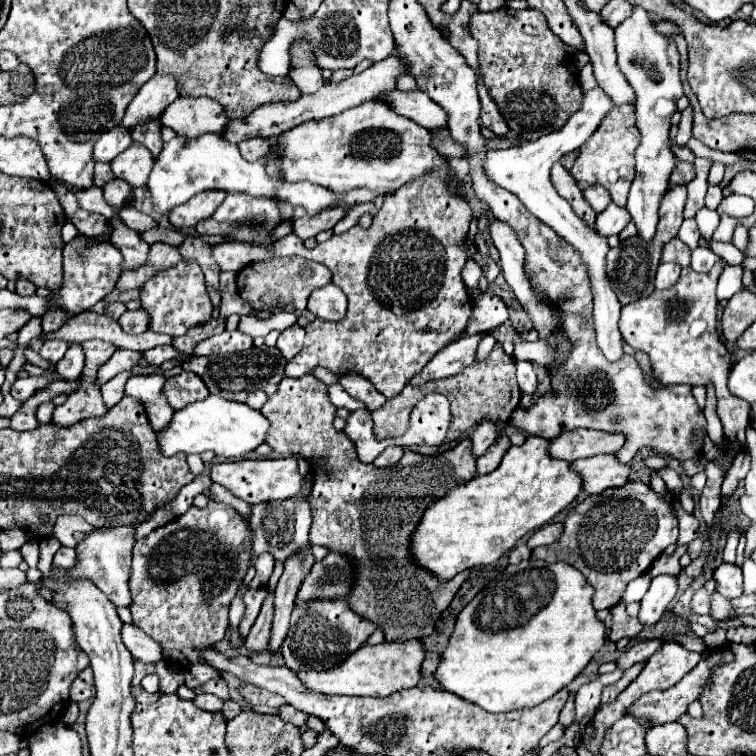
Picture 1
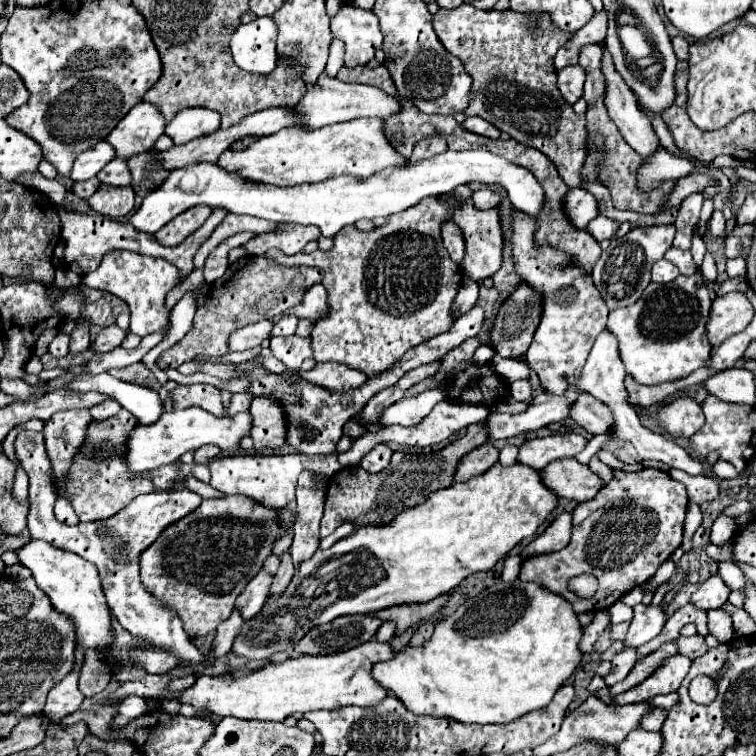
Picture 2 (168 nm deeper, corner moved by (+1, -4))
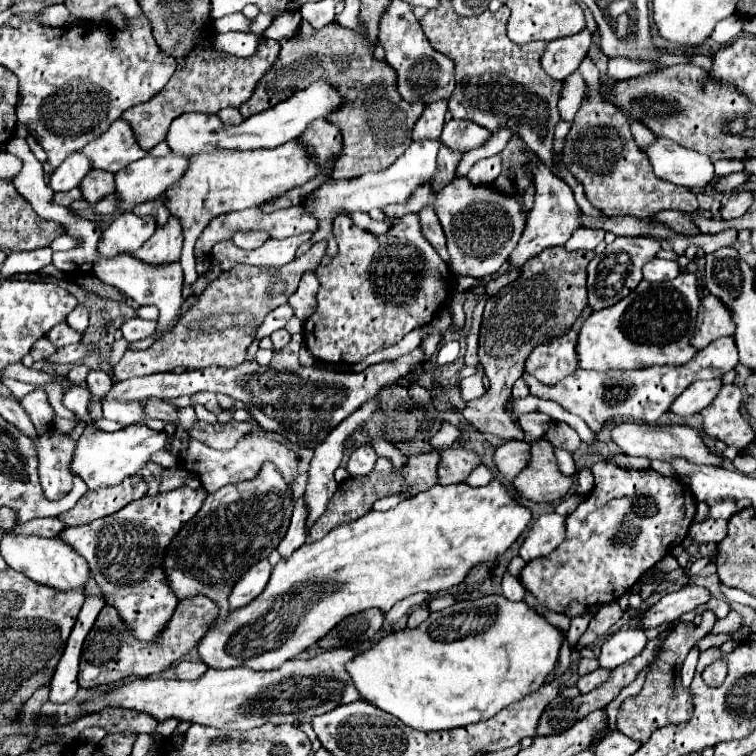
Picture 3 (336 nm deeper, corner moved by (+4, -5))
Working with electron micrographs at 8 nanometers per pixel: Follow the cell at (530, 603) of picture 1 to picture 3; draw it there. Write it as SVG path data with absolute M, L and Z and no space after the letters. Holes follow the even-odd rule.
M502 595L466 599L448 609L434 611L416 629L400 629L384 635L370 649L346 663L346 671L360 693L360 699L394 715L412 729L430 733L466 727L494 717L504 707L536 691L554 671L562 635L524 601L508 601Z

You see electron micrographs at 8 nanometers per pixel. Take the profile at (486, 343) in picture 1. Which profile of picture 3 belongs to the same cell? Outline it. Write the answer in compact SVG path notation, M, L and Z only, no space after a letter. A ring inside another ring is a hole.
M480 363L476 366L476 374L465 378L460 384L460 393L464 402L469 402L474 399L478 399L486 393L485 387L482 381L482 377L485 374L484 368Z

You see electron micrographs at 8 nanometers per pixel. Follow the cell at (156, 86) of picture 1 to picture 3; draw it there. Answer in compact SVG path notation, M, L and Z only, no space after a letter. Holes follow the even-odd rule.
M118 119L104 135L90 141L82 153L90 159L92 169L118 173L132 161L142 159L148 151L138 147L128 123L122 123L122 119Z

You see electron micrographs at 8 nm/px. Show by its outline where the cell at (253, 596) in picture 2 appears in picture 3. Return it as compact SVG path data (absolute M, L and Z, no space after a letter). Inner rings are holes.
M260 559L258 563L254 563L232 587L228 595L230 609L244 607L244 603L250 603L252 599L256 599L256 595L260 595L260 591L266 587L270 573L272 573L272 565L268 563L268 559Z

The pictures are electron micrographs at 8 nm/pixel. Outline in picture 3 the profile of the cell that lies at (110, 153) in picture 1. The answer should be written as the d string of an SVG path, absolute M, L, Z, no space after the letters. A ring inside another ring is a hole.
M82 151L72 153L68 159L64 159L64 163L60 167L56 167L50 175L50 189L54 193L60 191L70 191L74 187L80 185L80 179L90 171L90 163L88 159L84 159Z

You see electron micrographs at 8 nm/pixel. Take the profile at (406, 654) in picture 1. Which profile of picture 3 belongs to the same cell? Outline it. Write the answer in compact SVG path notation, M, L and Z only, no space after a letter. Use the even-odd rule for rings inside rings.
M328 649L312 659L290 659L272 671L248 671L246 667L212 671L196 681L180 679L134 679L106 691L94 701L84 701L86 713L98 713L106 707L122 707L148 713L158 723L178 719L200 723L216 729L254 729L264 723L306 723L316 715L324 715L342 703L358 701L352 679L344 671L344 663L356 653L350 649Z

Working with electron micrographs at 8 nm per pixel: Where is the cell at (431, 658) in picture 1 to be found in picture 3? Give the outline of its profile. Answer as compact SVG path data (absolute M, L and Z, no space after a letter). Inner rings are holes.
M422 605L422 607L416 607L410 615L408 615L408 627L418 627L422 621L426 621L430 615L430 609L428 605Z

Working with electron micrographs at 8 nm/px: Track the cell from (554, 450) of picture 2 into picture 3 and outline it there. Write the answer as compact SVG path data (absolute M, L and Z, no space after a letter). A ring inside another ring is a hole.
M506 441L494 451L496 469L508 481L512 481L514 475L524 469L526 461L528 461L528 443L526 441Z

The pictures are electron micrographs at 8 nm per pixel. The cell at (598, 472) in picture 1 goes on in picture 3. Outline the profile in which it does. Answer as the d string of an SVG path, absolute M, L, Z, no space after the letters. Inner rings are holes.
M546 439L530 447L528 465L512 481L520 497L536 503L552 503L560 501L572 489L572 477L566 477L558 471L552 449L554 445Z

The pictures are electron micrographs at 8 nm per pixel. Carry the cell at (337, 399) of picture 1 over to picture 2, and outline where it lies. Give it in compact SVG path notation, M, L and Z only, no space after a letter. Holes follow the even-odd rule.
M439 388L427 390L423 394L417 394L413 398L405 398L399 400L397 404L389 406L383 410L381 418L377 420L381 426L389 426L389 424L401 424L401 426L417 426L435 406L435 402L445 400L443 392Z

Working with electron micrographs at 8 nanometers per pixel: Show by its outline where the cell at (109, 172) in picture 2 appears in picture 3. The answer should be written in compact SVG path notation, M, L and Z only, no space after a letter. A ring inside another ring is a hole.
M88 171L80 183L82 199L88 203L98 203L106 195L114 193L114 175L108 171Z

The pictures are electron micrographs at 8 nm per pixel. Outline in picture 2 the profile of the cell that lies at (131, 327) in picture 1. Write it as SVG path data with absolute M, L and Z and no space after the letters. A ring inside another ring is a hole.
M111 324L107 328L103 328L93 344L93 352L111 352L113 348L121 346L121 342L125 340L125 336L129 334L129 330L121 330L117 324Z

